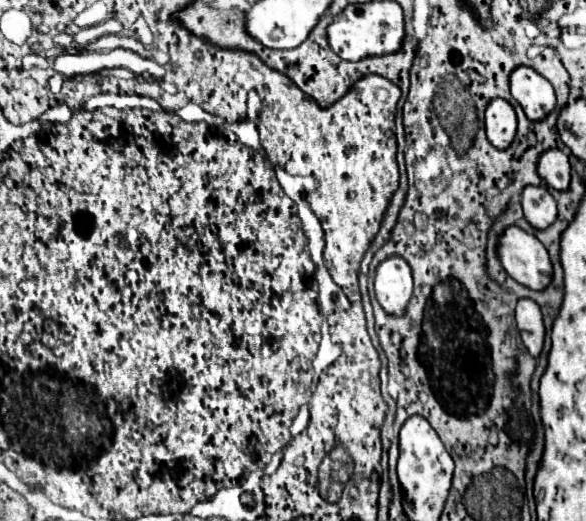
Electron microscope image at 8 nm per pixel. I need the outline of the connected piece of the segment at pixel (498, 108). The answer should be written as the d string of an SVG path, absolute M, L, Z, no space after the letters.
M493 99L485 111L487 139L497 149L507 149L517 133L515 109L505 99Z

